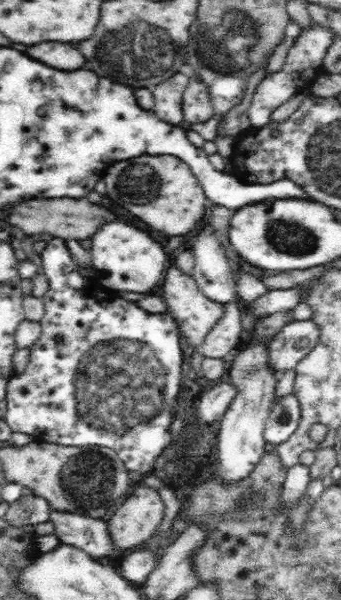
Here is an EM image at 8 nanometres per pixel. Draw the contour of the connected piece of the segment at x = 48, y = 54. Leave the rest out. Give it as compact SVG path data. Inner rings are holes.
M42 42L36 46L30 46L26 54L40 62L46 62L48 66L54 66L58 70L78 70L82 68L82 54L74 50L70 44L60 44L60 42Z

